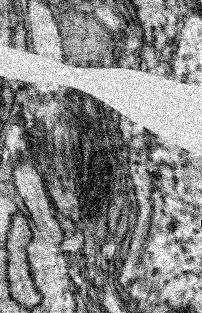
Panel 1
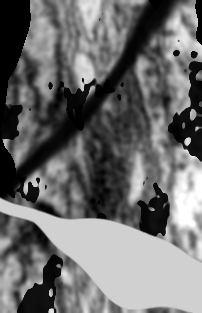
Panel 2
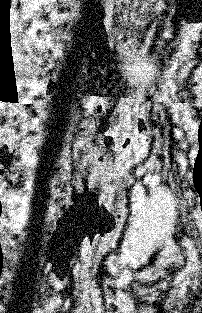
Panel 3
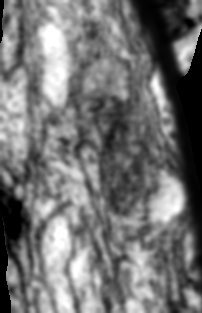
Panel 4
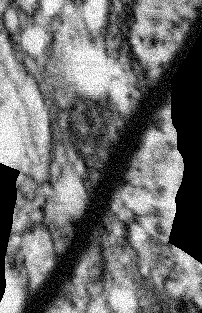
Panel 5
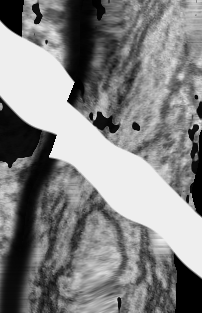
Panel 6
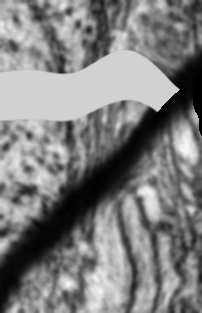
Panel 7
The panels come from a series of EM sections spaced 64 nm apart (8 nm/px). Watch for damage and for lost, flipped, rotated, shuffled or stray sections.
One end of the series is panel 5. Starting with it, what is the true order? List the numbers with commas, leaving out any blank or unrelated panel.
5, 6, 3, 7, 1, 2, 4

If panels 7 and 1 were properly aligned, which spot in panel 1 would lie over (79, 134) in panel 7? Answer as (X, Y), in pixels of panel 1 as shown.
(167, 48)

